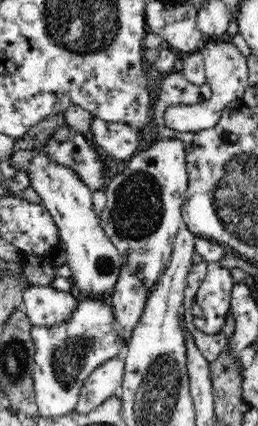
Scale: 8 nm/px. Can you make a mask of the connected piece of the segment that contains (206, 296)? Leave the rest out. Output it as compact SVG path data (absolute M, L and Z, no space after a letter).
M215 265L200 284L192 308L194 327L208 335L220 333L231 308L231 291L235 283L228 268Z

